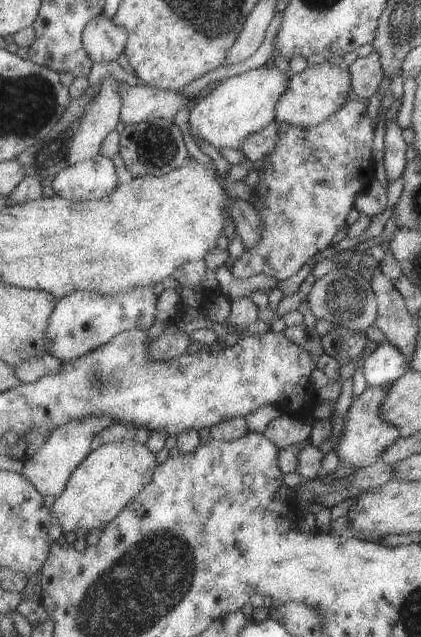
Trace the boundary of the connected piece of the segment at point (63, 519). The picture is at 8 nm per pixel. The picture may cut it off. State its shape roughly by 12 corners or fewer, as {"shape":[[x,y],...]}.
{"shape":[[99,447],[51,507],[63,533],[108,526],[152,483],[156,455]]}

